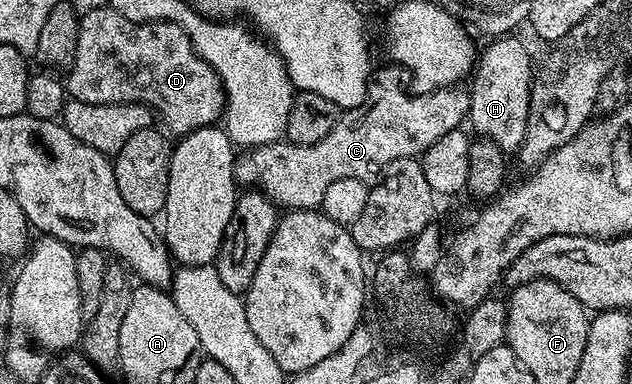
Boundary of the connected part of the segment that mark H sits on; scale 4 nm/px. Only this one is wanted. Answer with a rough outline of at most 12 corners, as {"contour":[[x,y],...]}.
{"contour":[[514,35],[480,53],[468,121],[513,154],[527,138],[533,66]]}

